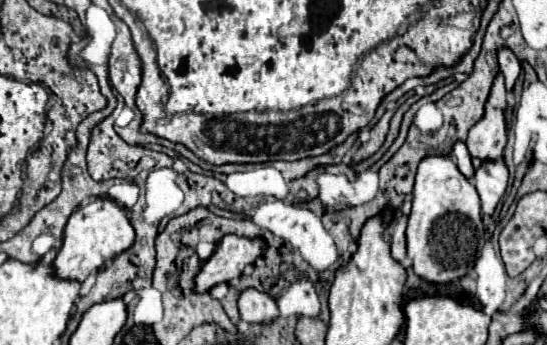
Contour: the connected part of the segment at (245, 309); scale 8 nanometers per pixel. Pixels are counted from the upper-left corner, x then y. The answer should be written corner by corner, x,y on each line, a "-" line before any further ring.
245,289
239,297
239,315
247,323
269,323
279,315
279,309
269,293

